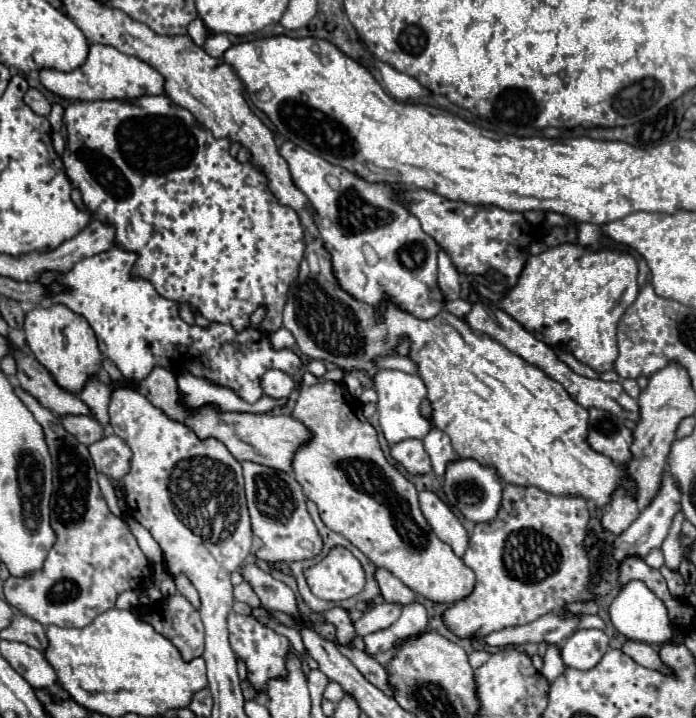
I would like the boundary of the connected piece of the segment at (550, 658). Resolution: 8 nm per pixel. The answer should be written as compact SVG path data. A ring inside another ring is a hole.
M548 645L546 655L544 655L544 667L542 667L542 675L552 683L562 671L564 671L564 661L560 657L560 645Z

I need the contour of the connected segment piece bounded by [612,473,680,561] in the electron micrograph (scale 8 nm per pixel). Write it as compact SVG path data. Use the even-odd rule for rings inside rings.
M664 473L664 481L662 481L662 487L660 487L660 493L658 493L658 495L652 499L652 503L640 513L640 517L638 517L622 535L618 535L618 537L614 539L614 543L612 543L612 547L614 547L612 557L614 557L616 561L622 561L622 559L628 557L628 555L638 555L638 557L644 559L650 549L662 545L662 541L664 541L666 535L668 535L668 529L670 529L670 523L672 523L672 517L674 517L676 511L680 511L680 491L678 491L676 481L674 481L668 473Z

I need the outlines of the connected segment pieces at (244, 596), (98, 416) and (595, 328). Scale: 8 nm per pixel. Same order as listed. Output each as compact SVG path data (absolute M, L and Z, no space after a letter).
M240 583L240 585L234 587L234 599L236 599L236 601L244 601L244 603L248 603L250 607L258 607L258 605L260 605L256 593L252 591L252 587L250 587L248 583Z
M92 377L84 391L78 395L90 409L90 415L92 419L96 419L102 427L108 427L110 421L106 421L108 417L108 401L110 401L110 391L112 391L112 385L110 383L102 383L98 381L96 377Z
M564 243L528 257L516 285L498 301L498 307L520 321L524 329L536 333L548 347L572 353L594 371L612 371L618 357L618 321L638 297L636 275L636 259L626 251L590 253L580 245Z

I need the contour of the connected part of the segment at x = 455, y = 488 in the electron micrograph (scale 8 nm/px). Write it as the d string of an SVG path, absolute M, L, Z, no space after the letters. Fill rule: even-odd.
M458 459L448 465L446 475L444 475L444 491L448 493L450 503L470 521L474 523L484 523L492 521L498 513L500 499L502 499L502 485L492 467L482 467L474 459ZM448 485L448 491L446 491Z

